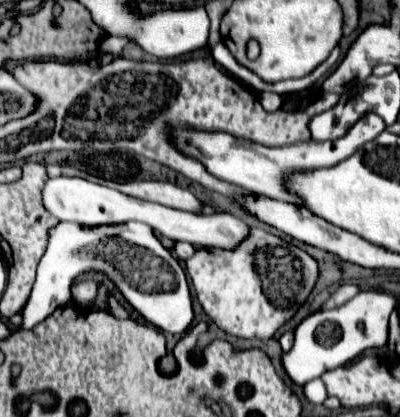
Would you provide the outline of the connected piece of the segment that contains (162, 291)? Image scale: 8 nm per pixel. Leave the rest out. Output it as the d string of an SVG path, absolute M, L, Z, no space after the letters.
M61 222L51 232L49 246L37 266L35 286L23 308L21 328L33 328L53 310L65 306L69 302L71 282L85 272L105 274L147 322L165 332L179 334L187 330L193 320L193 304L185 272L179 260L163 248L147 224L125 222L113 226L81 226Z

